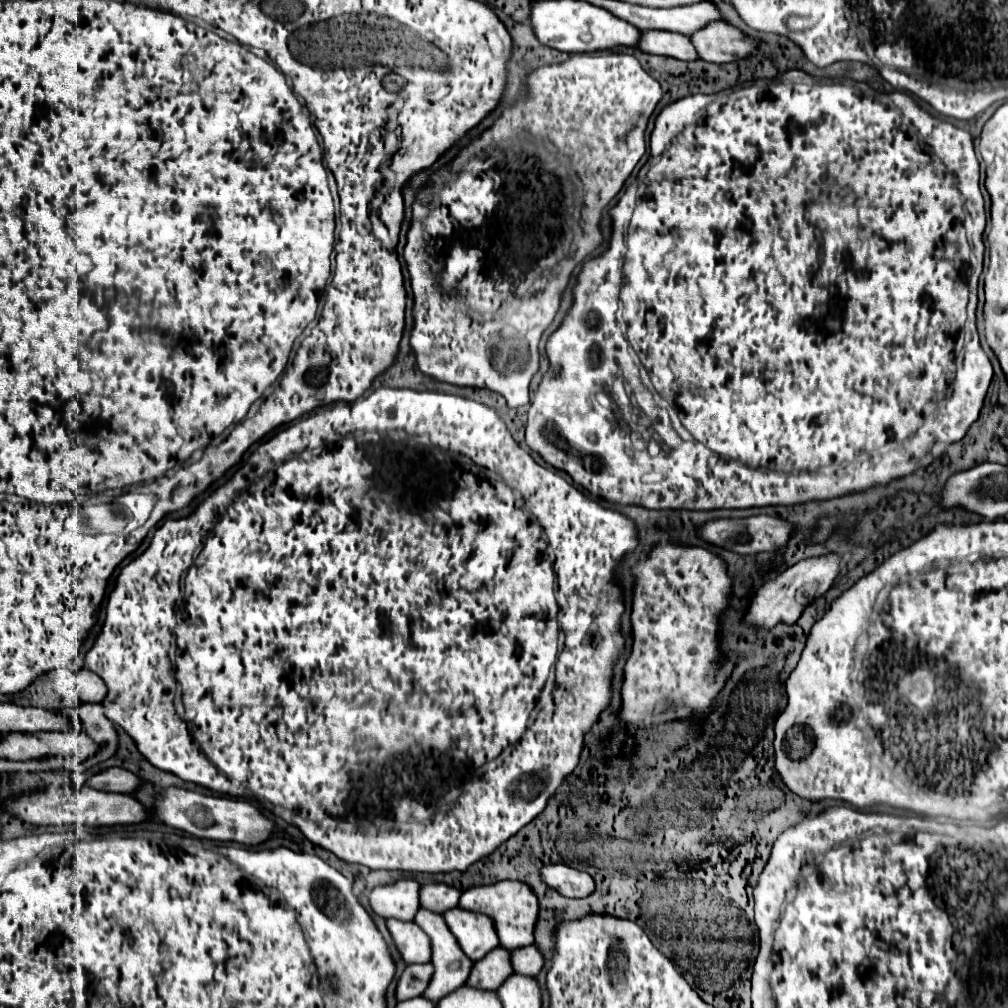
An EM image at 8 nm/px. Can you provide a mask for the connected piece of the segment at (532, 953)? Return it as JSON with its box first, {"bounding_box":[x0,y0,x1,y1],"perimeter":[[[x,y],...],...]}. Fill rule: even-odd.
{"bounding_box":[510,946,544,976],"perimeter":[[[524,946],[524,948],[512,950],[510,962],[512,962],[514,972],[522,974],[522,976],[536,976],[540,972],[540,968],[544,966],[544,958],[534,946]]]}

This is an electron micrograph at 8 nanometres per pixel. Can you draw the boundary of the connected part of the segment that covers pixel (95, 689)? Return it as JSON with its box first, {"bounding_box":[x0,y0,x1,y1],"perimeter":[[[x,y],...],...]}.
{"bounding_box":[72,668,106,702],"perimeter":[[[80,668],[78,672],[72,674],[72,682],[74,682],[74,690],[78,692],[78,700],[100,702],[100,698],[104,698],[106,684],[104,684],[104,680],[100,680],[98,674],[94,674],[86,668]]]}

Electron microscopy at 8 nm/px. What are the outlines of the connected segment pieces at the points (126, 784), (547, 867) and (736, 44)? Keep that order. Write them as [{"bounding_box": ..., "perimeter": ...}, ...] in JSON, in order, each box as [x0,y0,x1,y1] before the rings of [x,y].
[{"bounding_box":[92,768,140,794],"perimeter":[[[106,768],[100,776],[92,778],[100,778],[100,782],[96,782],[98,790],[120,792],[120,794],[130,794],[140,784],[140,778],[124,768]]]},{"bounding_box":[540,864,592,898],"perimeter":[[[544,864],[540,868],[540,878],[544,884],[568,898],[588,896],[588,892],[592,892],[592,878],[566,864]]]},{"bounding_box":[690,22,756,64],"perimeter":[[[708,22],[704,28],[690,34],[690,42],[698,52],[698,58],[714,64],[746,58],[756,48],[754,40],[724,22]]]}]

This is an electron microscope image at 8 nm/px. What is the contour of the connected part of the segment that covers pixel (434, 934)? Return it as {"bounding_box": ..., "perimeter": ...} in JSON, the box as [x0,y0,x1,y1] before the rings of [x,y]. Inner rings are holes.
{"bounding_box":[414,908,472,1002],"perimeter":[[[420,908],[416,912],[416,916],[414,916],[414,922],[426,932],[426,936],[430,938],[430,944],[432,944],[432,960],[430,962],[434,966],[434,974],[432,974],[432,978],[430,978],[430,982],[428,982],[428,986],[426,986],[422,996],[426,1000],[436,1002],[436,1000],[444,998],[446,994],[450,994],[452,990],[456,990],[456,988],[460,988],[464,984],[464,980],[466,980],[466,976],[468,976],[468,972],[472,968],[472,960],[468,960],[468,956],[464,956],[462,948],[456,946],[456,942],[454,942],[456,938],[450,934],[450,930],[444,924],[444,918],[440,914]]]}

